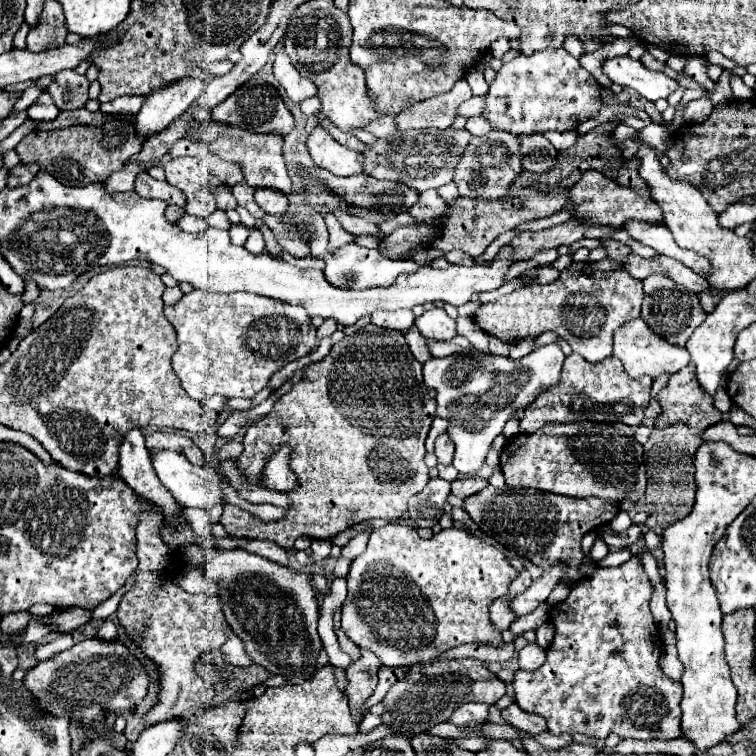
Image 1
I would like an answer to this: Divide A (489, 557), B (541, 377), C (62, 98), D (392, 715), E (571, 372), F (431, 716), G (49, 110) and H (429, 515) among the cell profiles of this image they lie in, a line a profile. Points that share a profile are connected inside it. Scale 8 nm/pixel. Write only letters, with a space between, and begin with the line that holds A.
A
B
C
D F
E
G
H

